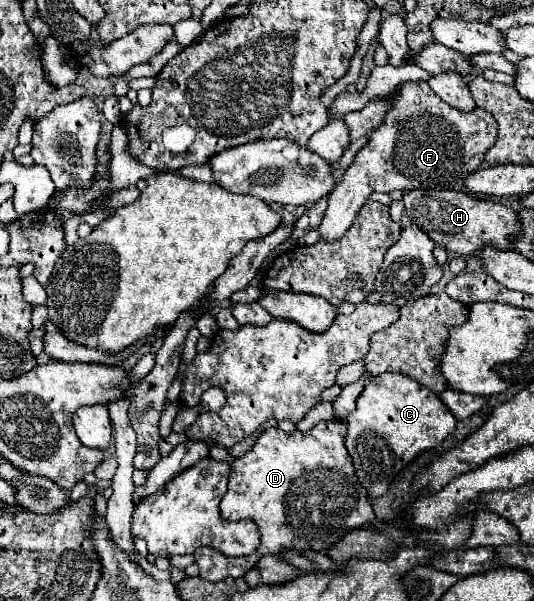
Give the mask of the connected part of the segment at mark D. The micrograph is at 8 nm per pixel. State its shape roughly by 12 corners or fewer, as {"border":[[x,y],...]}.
{"border":[[347,425],[271,427],[231,463],[225,519],[255,519],[245,557],[197,549],[203,579],[263,555],[325,551],[375,519]]}

